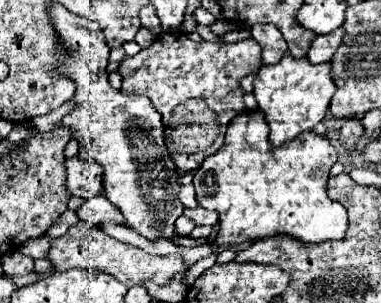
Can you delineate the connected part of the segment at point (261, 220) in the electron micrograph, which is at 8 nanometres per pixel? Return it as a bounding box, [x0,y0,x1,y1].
[194,111,346,245]

